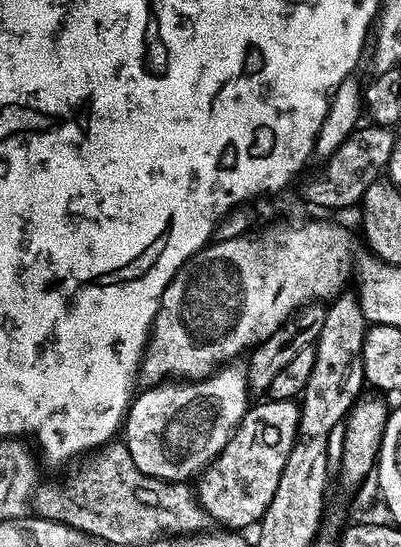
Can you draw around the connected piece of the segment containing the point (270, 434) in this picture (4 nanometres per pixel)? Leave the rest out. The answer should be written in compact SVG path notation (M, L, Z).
M262 399L259 403L251 404L246 410L244 419L238 429L220 451L215 461L200 474L196 481L196 496L202 505L202 510L211 517L213 522L222 527L229 527L234 531L246 531L249 525L257 526L266 513L276 495L276 487L280 484L280 475L284 475L284 465L288 463L288 455L292 455L292 447L298 438L298 424L300 423L300 405L297 400L272 401Z

